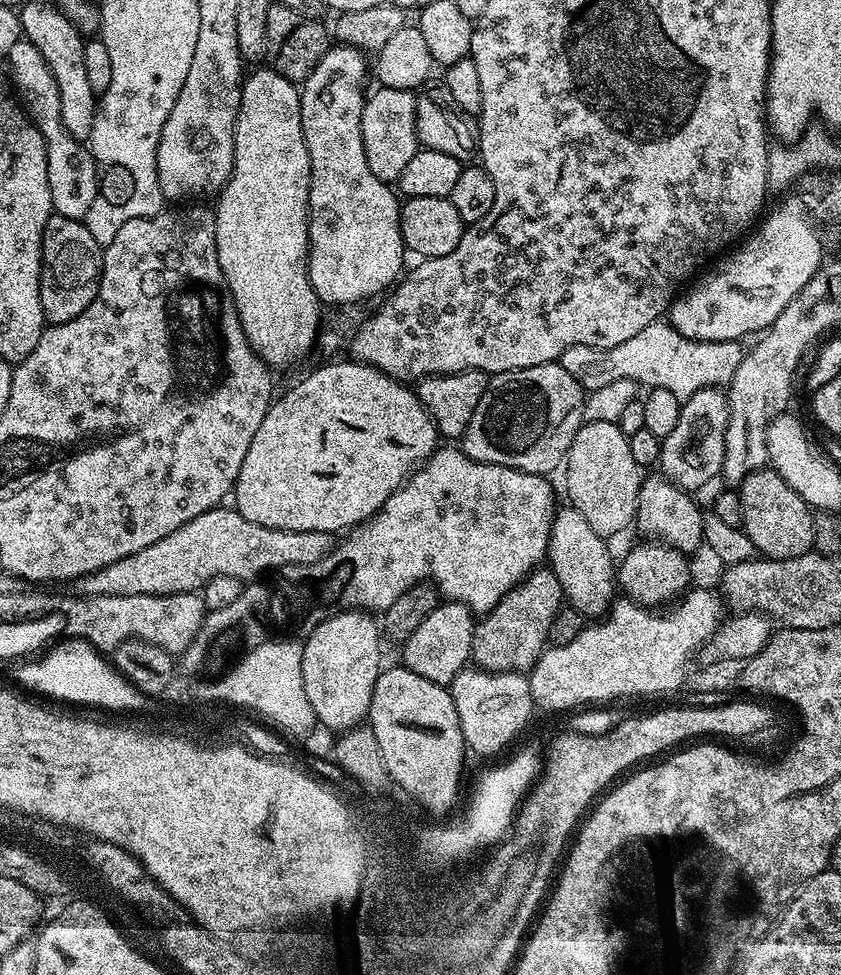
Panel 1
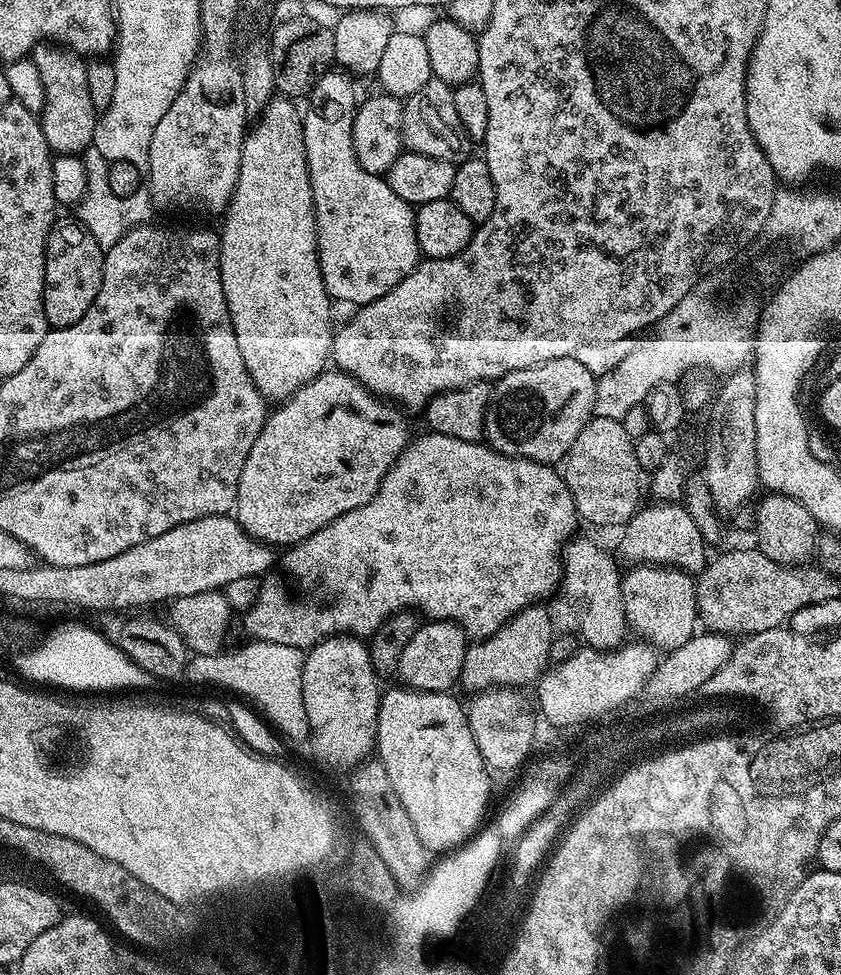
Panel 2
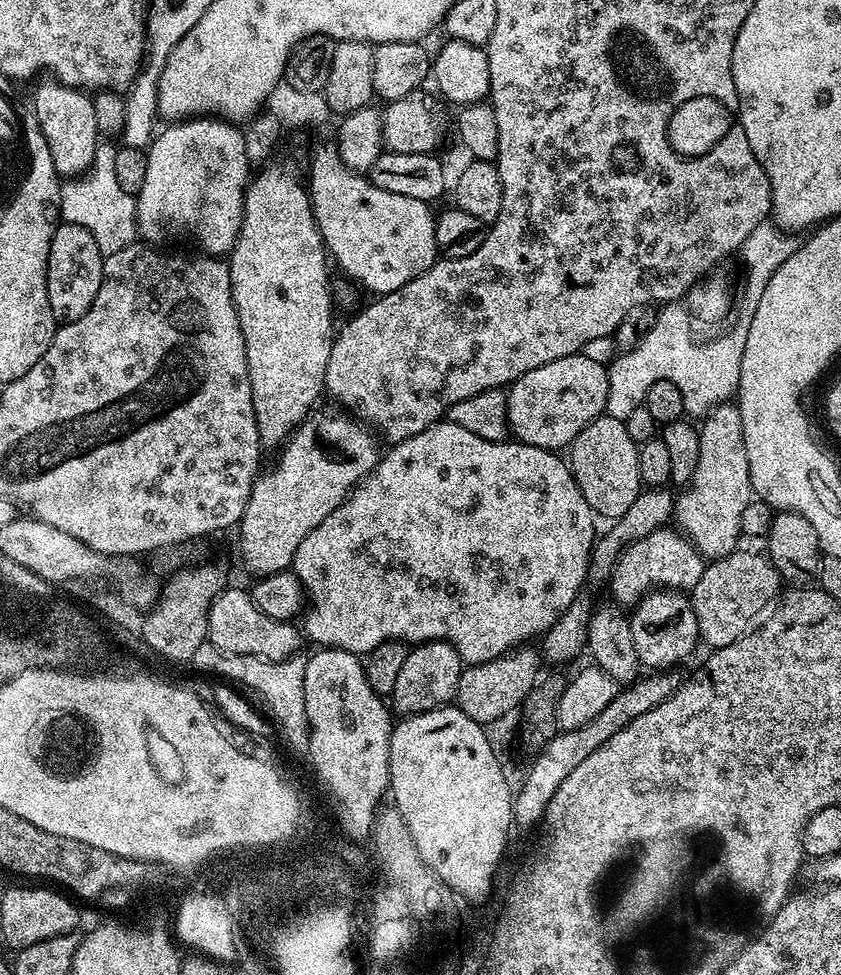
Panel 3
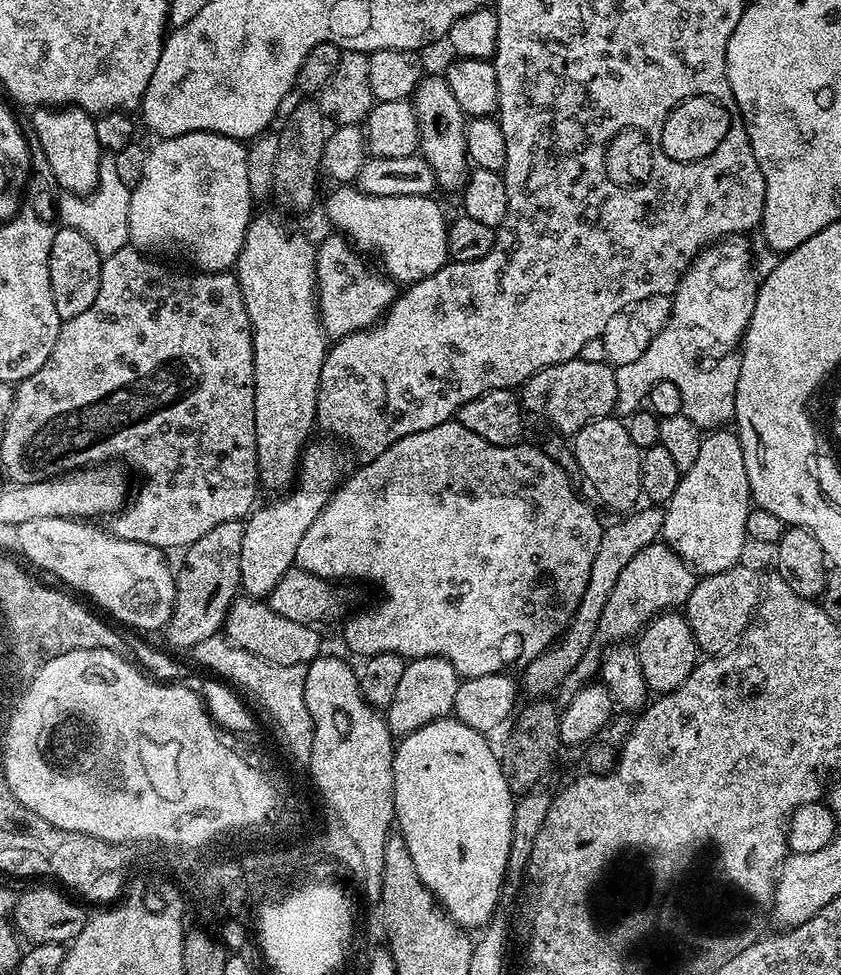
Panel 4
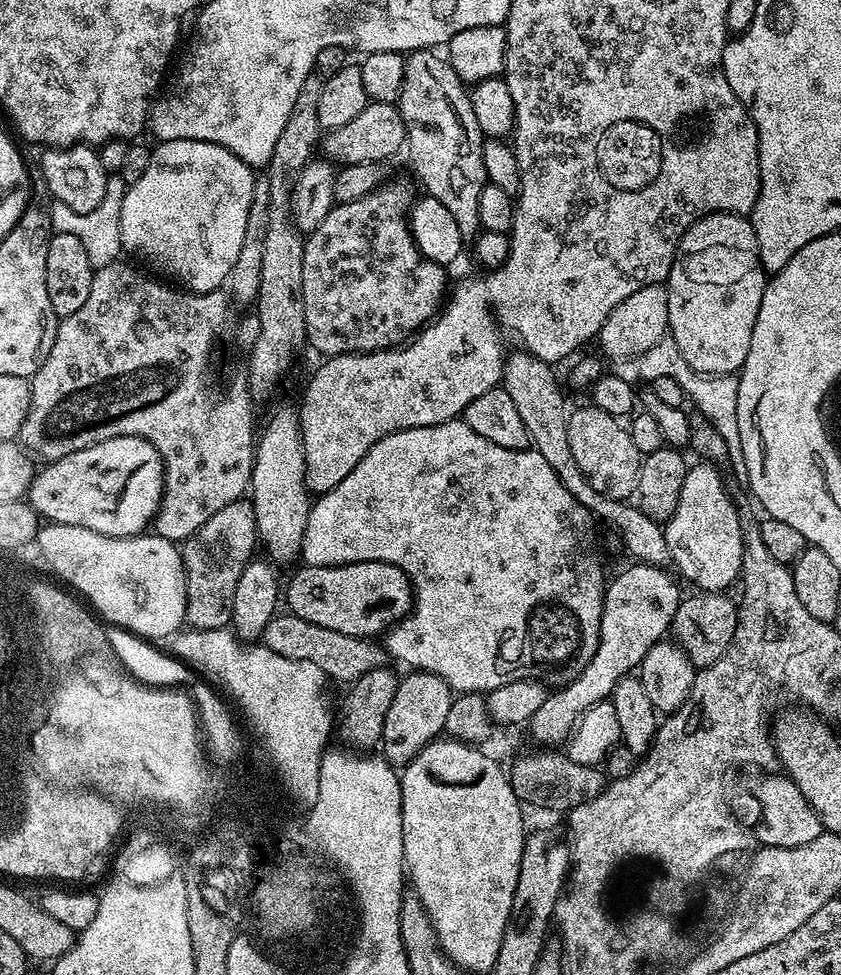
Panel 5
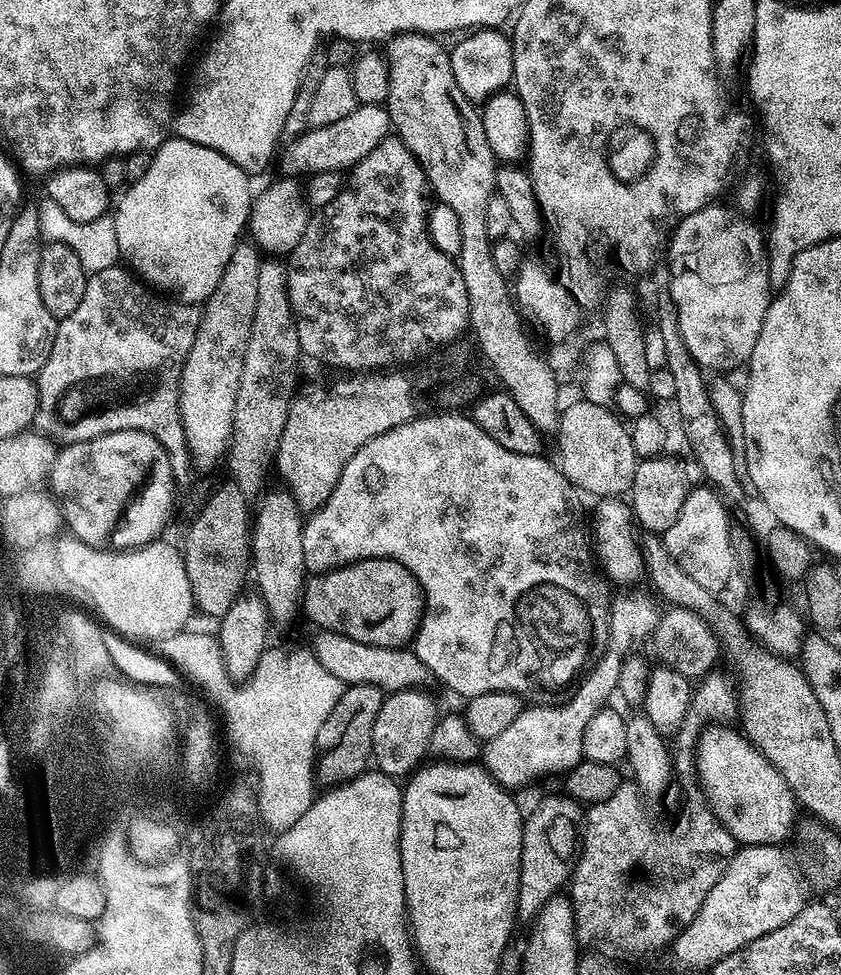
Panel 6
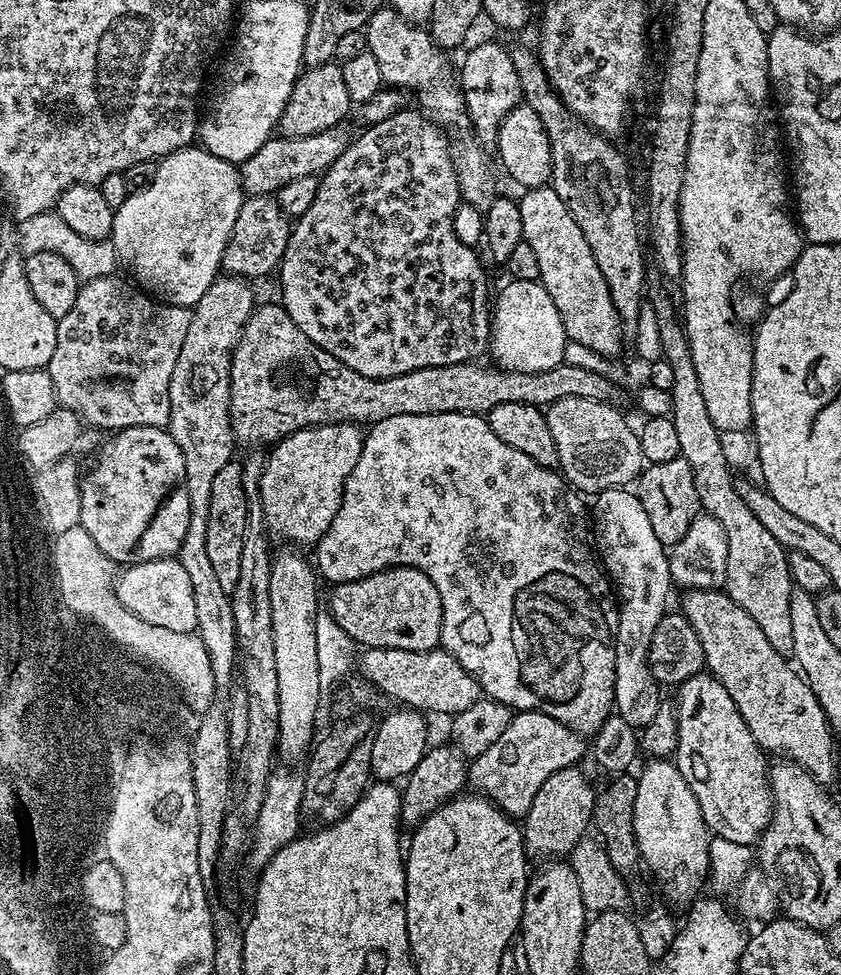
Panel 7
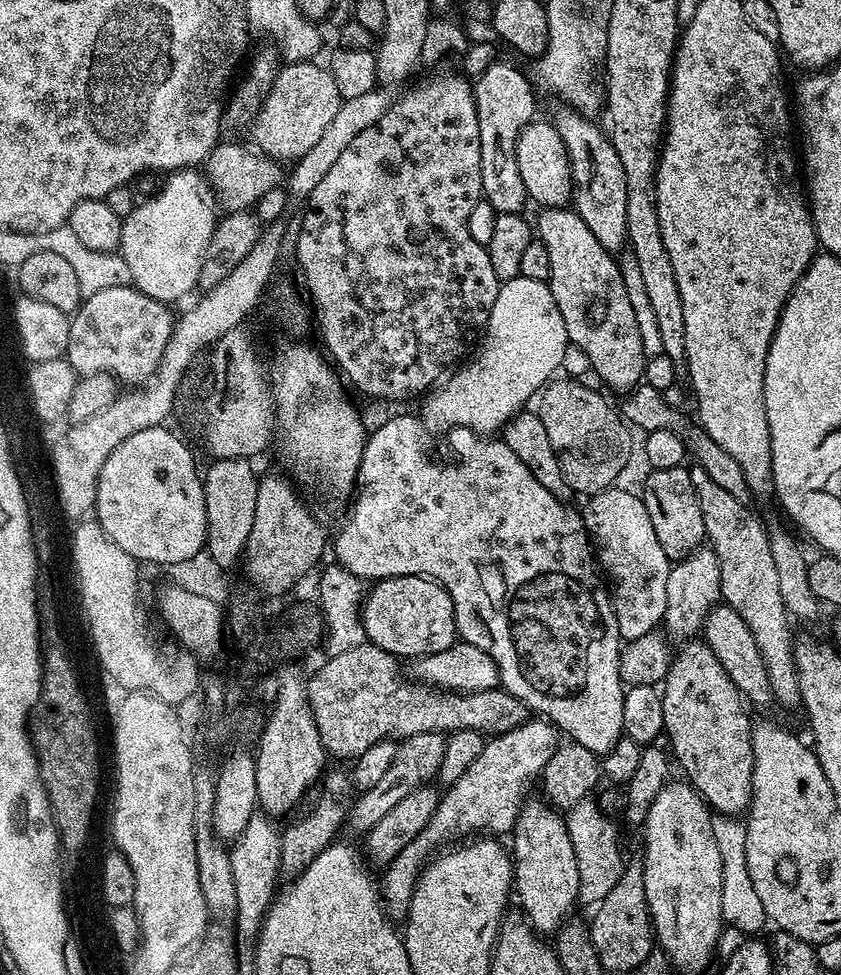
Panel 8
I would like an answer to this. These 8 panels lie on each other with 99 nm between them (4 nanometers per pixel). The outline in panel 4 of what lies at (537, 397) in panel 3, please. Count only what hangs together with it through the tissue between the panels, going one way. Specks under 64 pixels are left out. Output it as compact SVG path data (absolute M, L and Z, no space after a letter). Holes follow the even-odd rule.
M600 358L584 359L567 360L534 373L518 392L524 412L529 417L544 415L560 434L574 434L590 422L612 416L618 398L616 368Z

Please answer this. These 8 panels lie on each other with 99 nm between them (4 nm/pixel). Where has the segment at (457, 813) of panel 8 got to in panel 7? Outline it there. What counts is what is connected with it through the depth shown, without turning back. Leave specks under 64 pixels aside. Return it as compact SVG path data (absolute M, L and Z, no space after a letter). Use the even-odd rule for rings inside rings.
M516 712L498 742L493 742L469 763L468 784L508 816L523 818L534 802L534 794L542 790L542 782L554 770L579 765L583 756L586 756L586 740L581 733L550 718L550 714Z

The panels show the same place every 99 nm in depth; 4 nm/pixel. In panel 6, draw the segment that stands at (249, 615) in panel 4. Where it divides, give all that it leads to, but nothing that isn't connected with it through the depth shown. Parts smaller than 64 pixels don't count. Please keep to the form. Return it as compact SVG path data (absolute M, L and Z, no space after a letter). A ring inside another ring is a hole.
M321 631L314 643L314 651L318 662L330 670L336 678L344 683L378 686L384 693L407 692L419 689L430 680L428 667L416 657L415 651L403 648L383 648L370 646L366 642L354 642L354 638L346 638L337 632Z

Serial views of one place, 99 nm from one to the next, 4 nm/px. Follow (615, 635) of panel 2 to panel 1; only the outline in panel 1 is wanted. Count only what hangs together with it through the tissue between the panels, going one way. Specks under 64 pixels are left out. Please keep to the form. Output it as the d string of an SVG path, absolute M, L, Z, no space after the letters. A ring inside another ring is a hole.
M557 507L546 560L562 586L565 601L585 618L603 617L611 609L618 592L618 568L614 560L612 564L612 556L604 544L607 544L605 537L590 530L590 522L582 518L577 508Z

